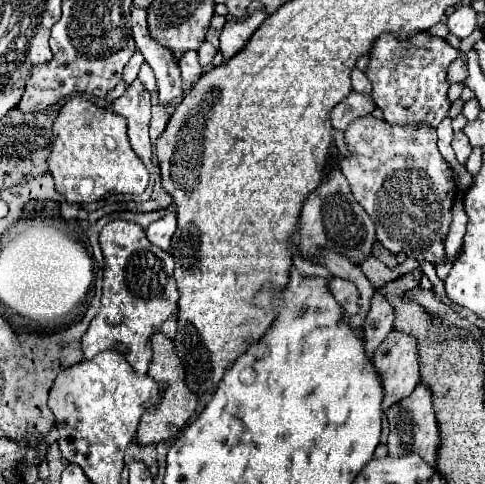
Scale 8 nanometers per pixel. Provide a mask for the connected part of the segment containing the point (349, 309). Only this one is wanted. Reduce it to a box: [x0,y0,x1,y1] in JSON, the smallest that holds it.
[328,278,358,316]

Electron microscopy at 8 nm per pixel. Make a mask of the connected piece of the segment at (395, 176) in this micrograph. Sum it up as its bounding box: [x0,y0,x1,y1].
[340,116,458,266]

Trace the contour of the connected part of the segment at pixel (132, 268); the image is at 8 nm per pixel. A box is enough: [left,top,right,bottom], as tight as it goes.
[82,220,178,374]

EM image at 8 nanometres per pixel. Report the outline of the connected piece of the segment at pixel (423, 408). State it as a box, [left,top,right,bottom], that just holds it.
[386,384,440,466]

